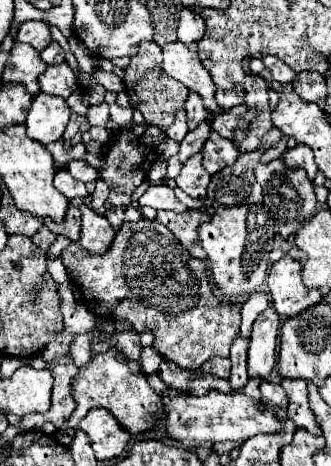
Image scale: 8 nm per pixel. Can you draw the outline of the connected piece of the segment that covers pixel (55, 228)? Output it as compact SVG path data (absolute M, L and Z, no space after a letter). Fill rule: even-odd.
M69 207L67 215L65 215L65 221L63 223L55 223L51 219L45 219L43 221L51 233L55 235L65 235L69 237L69 241L79 241L79 231L81 231L81 213L77 207Z

